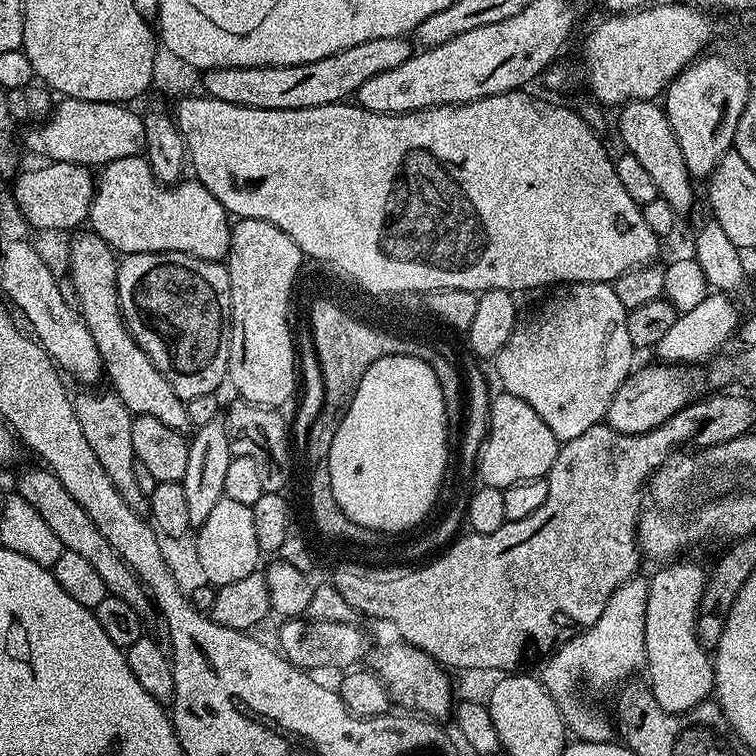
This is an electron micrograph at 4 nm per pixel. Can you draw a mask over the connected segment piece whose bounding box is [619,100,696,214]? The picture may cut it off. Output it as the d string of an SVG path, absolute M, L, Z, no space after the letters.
M629 100L619 112L620 140L628 147L625 148L627 155L638 158L638 162L646 166L650 178L658 186L658 196L666 198L674 211L678 214L690 211L696 200L696 192L692 189L694 178L690 170L686 170L682 146L678 146L678 138L674 138L674 130L663 107L656 100Z

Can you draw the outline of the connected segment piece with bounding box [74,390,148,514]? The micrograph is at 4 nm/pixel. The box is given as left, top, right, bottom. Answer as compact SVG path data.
M100 390L80 391L84 392L75 393L74 407L78 418L78 426L82 426L82 434L86 437L86 442L90 442L90 450L94 450L98 462L102 462L102 470L106 470L106 474L110 474L110 482L114 482L114 490L118 490L118 494L122 494L126 506L130 506L141 514L147 513L147 495L138 487L138 481L134 479L134 462L137 459L134 454L134 426L132 425L134 417L132 413L111 390L105 390L105 392L96 392Z

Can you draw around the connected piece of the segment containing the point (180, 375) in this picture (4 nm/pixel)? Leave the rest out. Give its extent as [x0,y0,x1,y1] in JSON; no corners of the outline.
[116,252,232,402]

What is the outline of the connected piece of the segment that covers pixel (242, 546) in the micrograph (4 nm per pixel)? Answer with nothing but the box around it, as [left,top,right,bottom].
[196,499,262,586]

